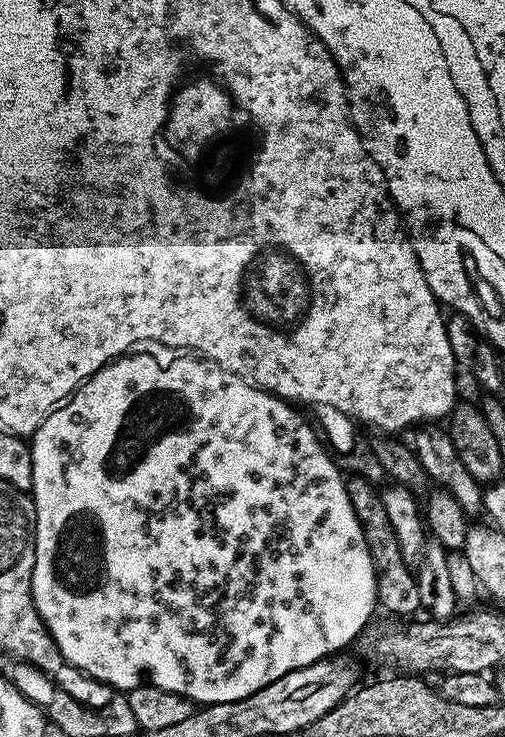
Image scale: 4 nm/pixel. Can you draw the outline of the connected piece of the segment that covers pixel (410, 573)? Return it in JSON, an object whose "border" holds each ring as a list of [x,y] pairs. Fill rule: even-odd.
{"border":[[[363,478],[349,479],[347,485],[350,502],[354,506],[354,514],[362,526],[362,534],[366,538],[370,558],[374,562],[376,599],[379,607],[393,612],[396,618],[415,617],[421,611],[416,573],[413,565],[408,564],[406,558],[402,558],[398,537],[394,535],[394,526],[390,526],[390,518],[386,515],[386,506],[382,506],[382,498],[377,485]]]}

